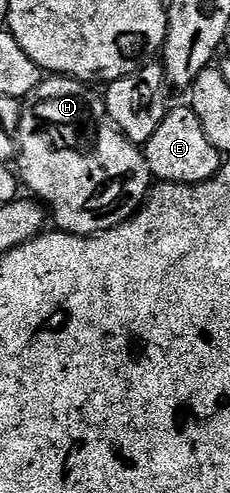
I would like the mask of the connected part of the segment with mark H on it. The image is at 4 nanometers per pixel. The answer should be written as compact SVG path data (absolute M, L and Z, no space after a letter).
M46 76L43 77L42 83L37 88L36 97L27 105L22 112L22 119L18 125L18 144L19 151L16 155L16 170L20 175L20 182L23 187L26 186L31 190L31 195L37 196L48 207L49 213L52 215L54 222L59 231L68 234L80 234L89 236L92 234L102 234L106 230L116 228L121 222L127 222L133 214L137 214L142 209L148 195L151 193L152 175L148 164L146 163L145 153L134 143L130 142L122 129L112 120L112 116L108 116L108 108L106 107L106 99L101 93L98 94L93 90L93 85L87 84L85 81L69 76Z

